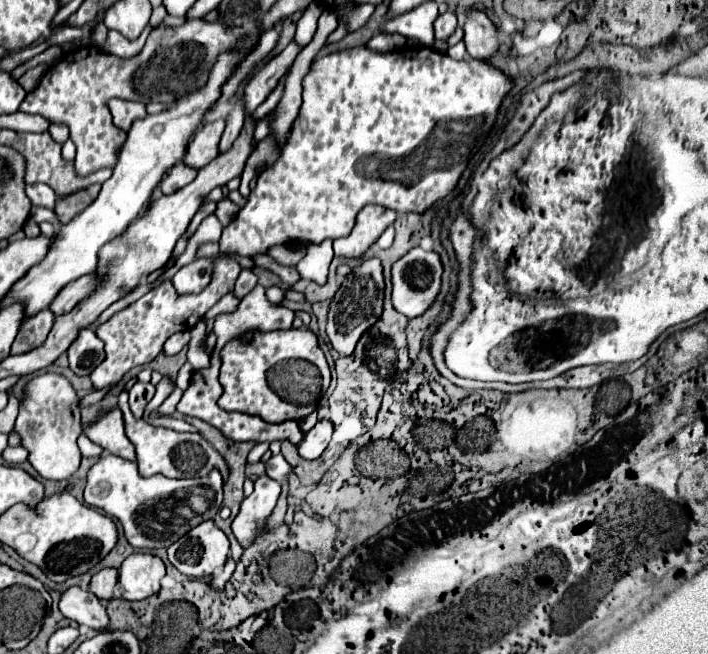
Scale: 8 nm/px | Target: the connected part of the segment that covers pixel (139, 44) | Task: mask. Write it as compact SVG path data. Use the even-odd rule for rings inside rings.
M148 23L137 40L127 40L127 38L125 38L123 34L119 34L117 30L111 30L109 36L107 36L107 42L105 42L105 46L101 46L101 50L113 52L115 56L119 54L119 56L123 56L123 58L135 56L135 54L143 48L143 44L145 44L145 40L147 40L151 30L153 30L153 28L151 28Z

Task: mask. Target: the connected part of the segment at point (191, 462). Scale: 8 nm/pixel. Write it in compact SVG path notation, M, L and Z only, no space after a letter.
M125 390L119 394L119 408L125 418L127 438L133 442L137 450L137 464L139 464L141 476L163 474L167 478L201 478L201 476L207 476L211 470L219 470L223 474L223 480L229 478L227 460L199 432L175 432L175 430L151 426L145 420L135 420L129 410Z

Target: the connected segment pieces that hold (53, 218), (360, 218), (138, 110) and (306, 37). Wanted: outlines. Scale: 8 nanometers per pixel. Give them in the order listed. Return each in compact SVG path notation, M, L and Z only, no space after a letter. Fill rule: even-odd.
M33 206L31 208L31 218L37 222L37 224L41 224L41 222L51 222L55 228L59 228L59 218L57 218L57 214L55 214L55 210L49 210L49 208L37 208L37 206Z
M369 206L363 208L357 214L357 224L353 228L353 232L345 238L337 238L333 242L333 250L335 256L343 256L343 258L363 258L365 252L377 242L377 238L383 234L383 230L393 224L395 220L393 210L389 208L381 208L381 206Z
M113 98L109 100L109 108L113 112L113 123L118 128L128 131L137 119L147 116L147 108L141 102L131 102L131 100L121 100ZM141 114L141 116L139 116Z
M311 2L303 14L303 18L297 22L297 34L295 34L295 44L307 46L317 30L317 18L321 16L323 8L317 2Z

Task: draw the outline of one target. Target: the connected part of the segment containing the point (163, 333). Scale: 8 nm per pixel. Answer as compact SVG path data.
M219 256L215 262L213 280L205 288L205 292L201 292L197 296L195 294L181 296L173 288L171 280L165 280L161 286L147 292L143 298L139 298L137 302L129 304L125 310L111 316L105 324L99 324L99 328L95 332L105 342L105 360L91 372L91 380L93 380L95 390L103 390L103 388L109 388L109 386L121 382L123 376L131 368L151 362L163 350L163 344L169 336L173 336L175 332L191 330L199 320L203 320L205 312L215 302L219 302L225 294L233 292L233 286L235 286L239 272L241 272L241 266L233 258Z

